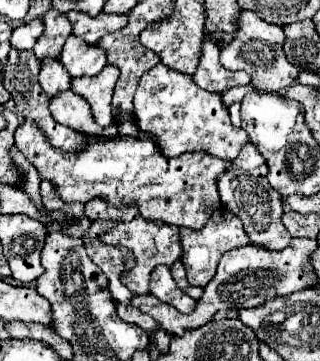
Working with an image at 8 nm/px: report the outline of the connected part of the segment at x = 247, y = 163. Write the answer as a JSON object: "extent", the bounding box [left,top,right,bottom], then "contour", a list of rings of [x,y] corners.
{"extent":[217,144,293,250],"contour":[[[245,144],[245,148],[241,148],[239,156],[233,160],[233,168],[219,176],[217,188],[219,188],[221,202],[225,204],[225,208],[229,208],[241,218],[251,244],[263,246],[267,250],[283,250],[285,246],[289,246],[293,238],[281,222],[283,200],[269,186],[265,174],[267,174],[265,158],[257,152],[257,148],[253,148],[253,144]]]}

